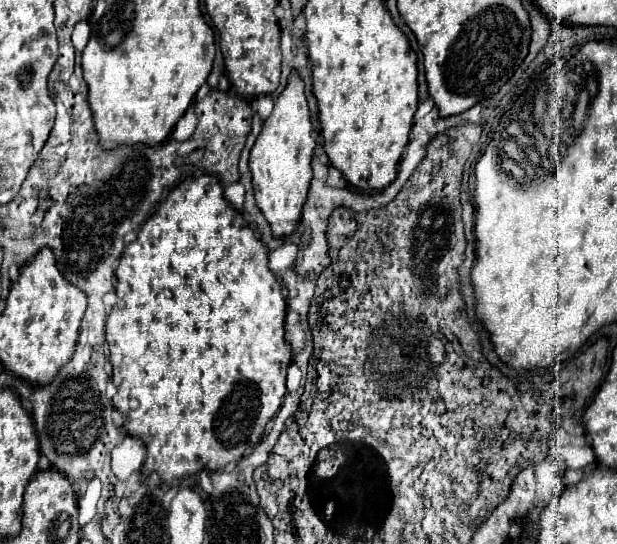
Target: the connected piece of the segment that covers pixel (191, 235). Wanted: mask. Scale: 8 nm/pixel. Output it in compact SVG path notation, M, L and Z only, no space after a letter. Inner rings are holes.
M194 175L192 179L182 181L176 189L172 189L166 201L158 203L154 215L142 225L140 237L130 243L120 259L116 269L116 295L118 305L112 307L112 313L106 319L106 341L110 347L110 361L114 367L112 383L116 387L116 395L112 397L114 407L122 413L124 423L122 429L130 437L138 437L146 447L146 461L142 465L142 479L148 481L150 473L156 473L164 483L180 481L184 477L196 475L202 469L216 471L226 467L228 463L238 463L250 447L254 447L266 423L278 411L282 397L286 395L286 371L290 367L290 345L284 339L284 315L286 315L286 301L282 297L282 285L278 277L268 269L268 251L262 241L256 237L256 229L246 221L246 217L236 211L224 199L222 185L212 175ZM138 399L138 409L130 411L128 401Z

